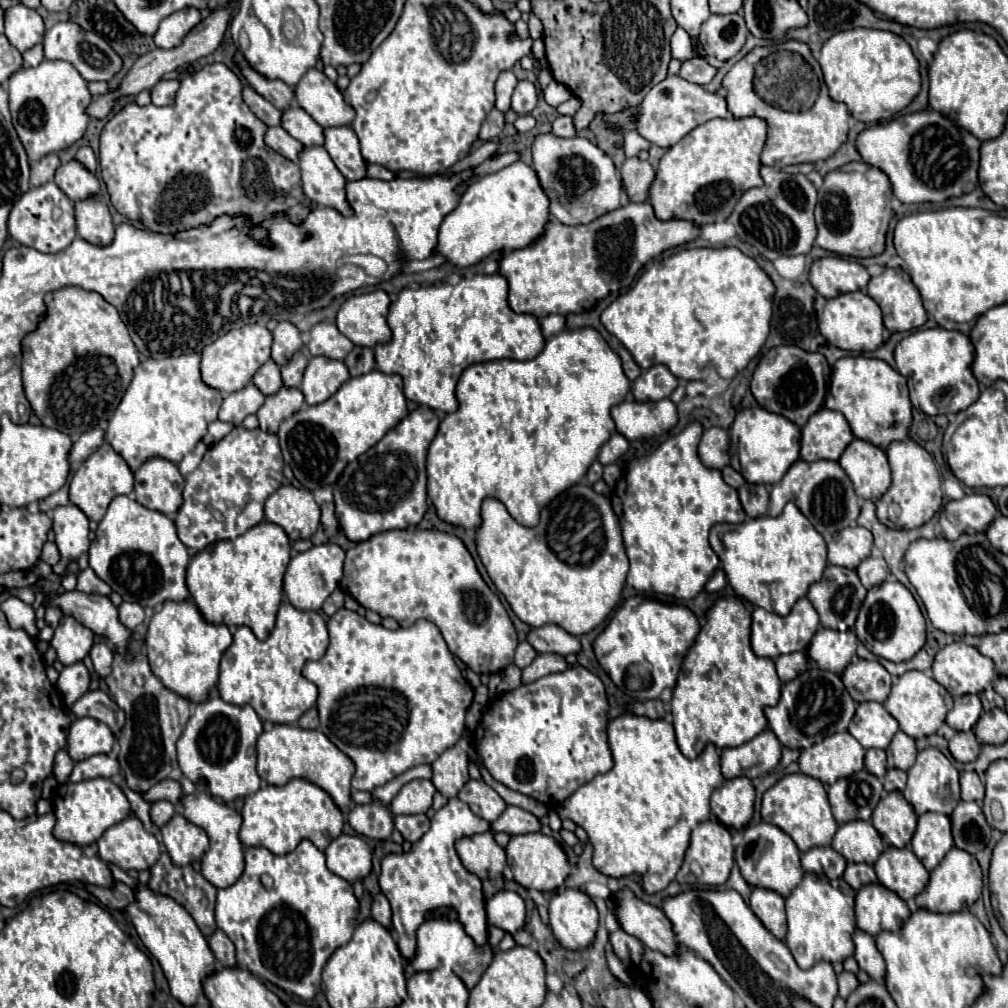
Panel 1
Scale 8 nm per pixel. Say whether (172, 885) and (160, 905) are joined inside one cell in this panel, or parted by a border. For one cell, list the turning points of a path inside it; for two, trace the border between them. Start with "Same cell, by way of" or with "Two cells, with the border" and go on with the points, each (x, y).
Two cells, with the border (147, 885), (148, 888), (160, 894), (170, 896), (178, 904), (181, 904), (186, 909), (186, 912), (192, 916), (202, 934), (207, 937)

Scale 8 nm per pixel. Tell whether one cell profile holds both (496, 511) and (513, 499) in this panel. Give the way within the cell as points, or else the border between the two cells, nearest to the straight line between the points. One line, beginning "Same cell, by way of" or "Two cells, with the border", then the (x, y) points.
Two cells, with the border (481, 524), (481, 505), (489, 497), (498, 498), (500, 502), (503, 502), (508, 512), (517, 521)

